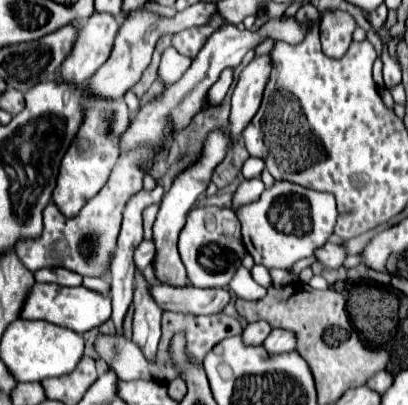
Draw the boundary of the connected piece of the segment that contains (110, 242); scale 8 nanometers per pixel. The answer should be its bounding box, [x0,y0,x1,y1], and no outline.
[16,148,152,276]

